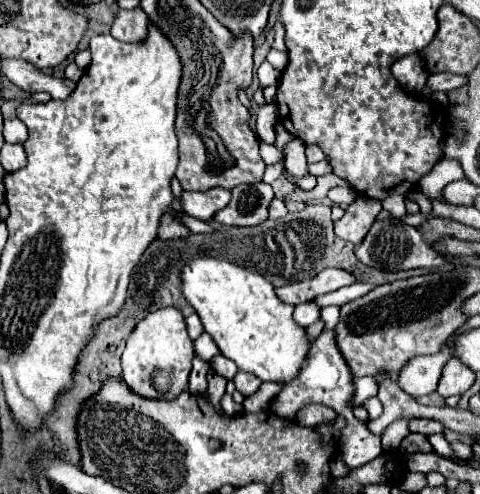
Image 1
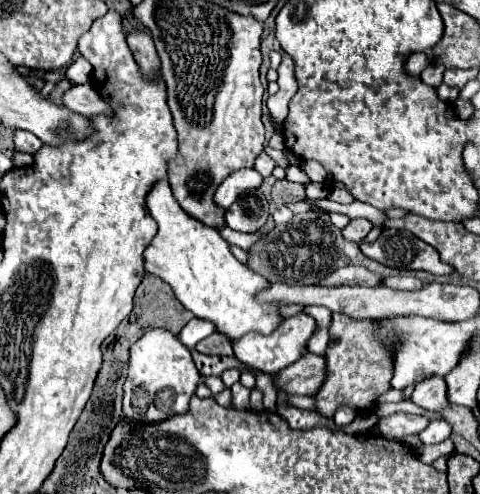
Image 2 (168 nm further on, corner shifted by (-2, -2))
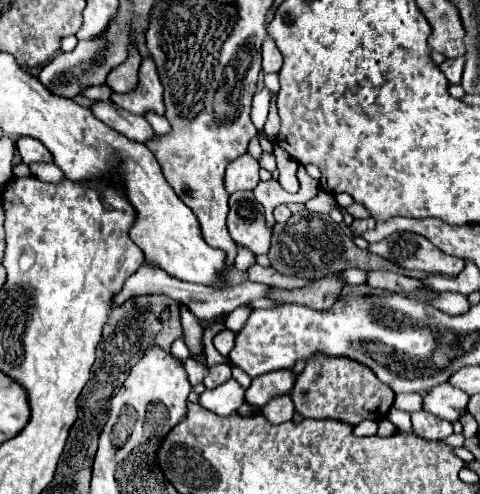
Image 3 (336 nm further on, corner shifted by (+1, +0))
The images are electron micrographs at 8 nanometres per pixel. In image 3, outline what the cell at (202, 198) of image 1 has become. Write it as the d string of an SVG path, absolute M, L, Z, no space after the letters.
M244 154L244 156L236 158L234 162L230 162L226 168L226 176L224 176L226 192L232 194L238 190L252 190L260 180L258 170L260 170L260 166L250 154Z

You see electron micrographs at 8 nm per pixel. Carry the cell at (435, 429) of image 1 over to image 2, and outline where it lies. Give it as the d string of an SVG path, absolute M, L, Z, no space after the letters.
M391 414L391 416L383 416L377 420L377 426L381 430L381 434L389 440L397 440L401 442L405 434L419 434L425 426L427 426L427 418L423 416L415 416L415 414Z

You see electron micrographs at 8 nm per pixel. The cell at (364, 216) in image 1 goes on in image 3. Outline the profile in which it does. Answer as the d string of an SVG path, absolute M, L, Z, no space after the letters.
M366 218L366 220L354 220L354 222L350 224L350 230L352 230L352 234L354 234L354 236L360 236L362 232L372 230L374 226L376 226L376 222L374 222L372 218Z

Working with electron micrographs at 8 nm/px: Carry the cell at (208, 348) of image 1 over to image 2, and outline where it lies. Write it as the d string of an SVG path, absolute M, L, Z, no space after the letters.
M215 332L211 334L209 338L201 340L197 346L195 346L197 352L203 352L203 354L219 354L219 356L233 356L233 342L231 338L227 338L225 334L221 332Z

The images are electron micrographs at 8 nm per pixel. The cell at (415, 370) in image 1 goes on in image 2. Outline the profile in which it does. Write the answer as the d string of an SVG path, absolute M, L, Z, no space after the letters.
M429 378L425 382L419 382L413 390L411 400L419 406L423 406L429 412L441 412L449 406L447 400L447 384L443 378Z

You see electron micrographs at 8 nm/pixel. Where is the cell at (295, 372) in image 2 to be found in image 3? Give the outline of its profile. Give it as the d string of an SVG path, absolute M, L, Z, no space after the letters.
M274 370L262 374L254 378L250 388L246 390L246 402L254 408L262 408L268 400L282 394L290 394L294 384L296 384L296 374L292 370Z

